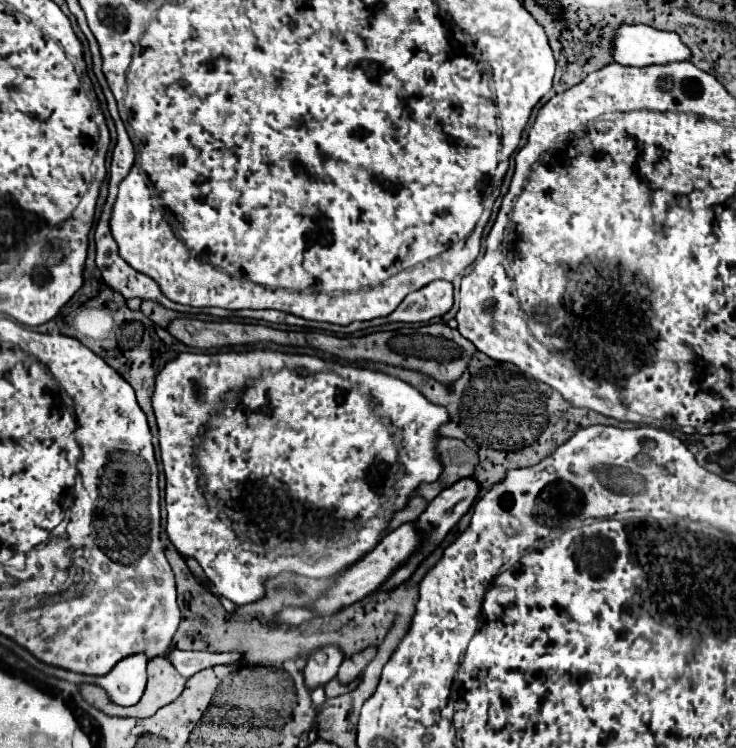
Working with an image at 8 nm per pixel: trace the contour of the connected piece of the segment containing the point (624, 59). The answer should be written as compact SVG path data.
M622 25L618 29L618 35L614 39L614 61L620 65L636 65L636 67L646 67L646 65L666 65L672 61L690 61L692 51L680 41L678 33L672 31L658 31L648 25Z

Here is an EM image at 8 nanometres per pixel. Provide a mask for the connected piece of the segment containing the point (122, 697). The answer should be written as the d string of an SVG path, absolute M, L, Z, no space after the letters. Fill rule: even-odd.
M136 653L134 657L124 657L124 661L118 661L110 673L104 677L92 677L74 673L68 669L52 667L48 665L46 675L54 675L60 679L66 679L70 683L82 685L82 683L94 683L108 691L108 697L118 705L134 705L140 701L144 687L146 687L146 657L144 653Z

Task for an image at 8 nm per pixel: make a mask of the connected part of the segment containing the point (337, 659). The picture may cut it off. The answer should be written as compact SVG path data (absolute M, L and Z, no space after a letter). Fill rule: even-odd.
M324 647L318 649L308 657L306 669L304 669L304 683L310 691L314 691L320 685L326 685L330 679L336 677L336 671L342 663L342 653L338 647Z

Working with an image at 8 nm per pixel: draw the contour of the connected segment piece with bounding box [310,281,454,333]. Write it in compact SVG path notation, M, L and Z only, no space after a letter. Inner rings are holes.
M434 281L428 283L424 289L418 289L410 293L394 313L388 317L380 317L374 321L366 323L352 323L350 327L336 327L328 323L312 323L312 329L324 329L324 331L342 331L342 333L352 333L354 329L362 327L376 327L392 321L406 321L406 323L428 323L432 317L440 317L452 309L452 283L448 281Z

